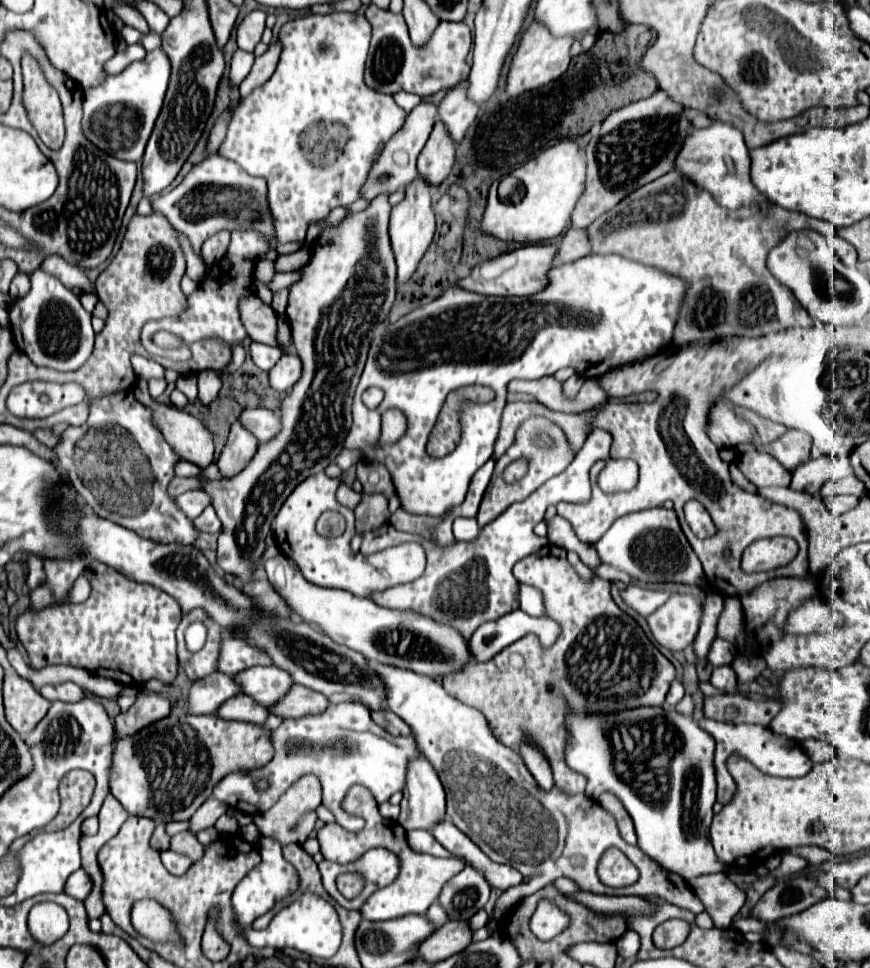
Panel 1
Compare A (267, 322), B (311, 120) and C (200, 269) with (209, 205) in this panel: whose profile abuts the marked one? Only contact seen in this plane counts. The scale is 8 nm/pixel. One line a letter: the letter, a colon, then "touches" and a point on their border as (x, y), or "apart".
A: apart
B: touches (255, 176)
C: touches (189, 240)

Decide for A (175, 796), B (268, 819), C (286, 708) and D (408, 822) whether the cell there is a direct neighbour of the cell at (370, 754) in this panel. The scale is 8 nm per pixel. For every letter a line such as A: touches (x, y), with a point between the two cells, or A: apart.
A: touches (252, 768)
B: touches (290, 786)
C: touches (309, 715)
D: touches (405, 770)

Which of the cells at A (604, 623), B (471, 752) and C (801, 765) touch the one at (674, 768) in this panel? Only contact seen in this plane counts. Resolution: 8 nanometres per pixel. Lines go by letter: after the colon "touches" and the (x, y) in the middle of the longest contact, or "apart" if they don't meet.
A: touches (593, 712)
B: touches (661, 865)
C: touches (713, 757)

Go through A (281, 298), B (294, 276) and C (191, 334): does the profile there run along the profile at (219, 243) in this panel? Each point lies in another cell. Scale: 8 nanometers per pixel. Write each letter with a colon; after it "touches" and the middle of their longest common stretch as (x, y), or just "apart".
A: apart
B: apart
C: touches (224, 252)

